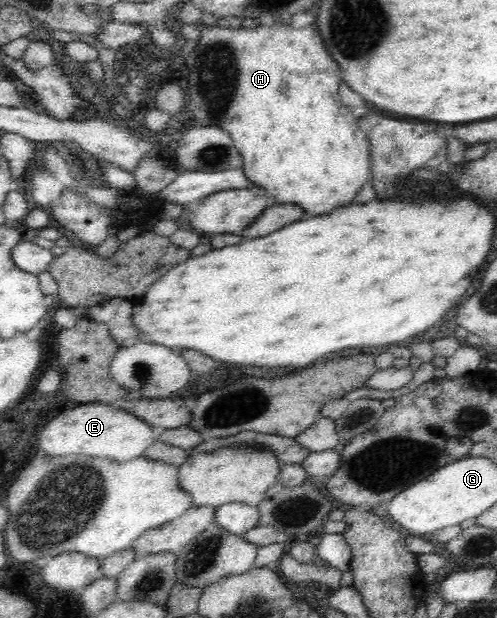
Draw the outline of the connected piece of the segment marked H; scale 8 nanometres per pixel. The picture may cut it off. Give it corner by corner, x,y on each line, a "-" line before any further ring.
205,19
202,24
196,24
201,30
201,37
196,40
197,47
190,56
186,58
186,66
190,70
190,88
186,90
189,95
188,108
193,116
193,122
205,126
216,126
230,135
236,150
243,158
244,176
253,184
258,184
260,188
264,188
268,194
274,196
276,204
297,204
305,210
306,216
322,216
322,214
330,214
340,206
346,206
350,202
354,202
358,190
366,184
370,179
371,169
368,168
368,160
370,158
370,147
368,136
360,130
358,118
352,116
352,112
340,104
341,98
338,98
338,84
342,82
340,68
338,64
328,56
328,52
324,50
322,38
316,30
316,24
307,25
304,28
291,27
288,21
275,23
270,28
258,26
254,29
240,28
221,28
213,20

